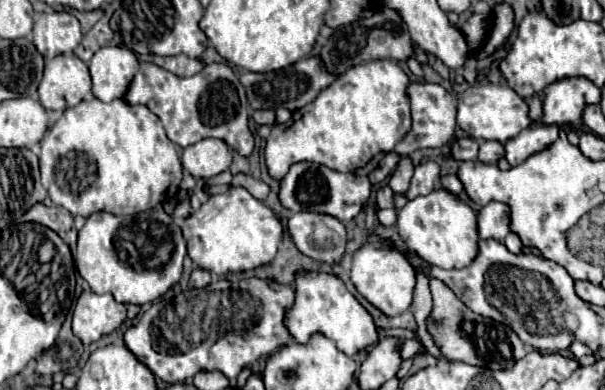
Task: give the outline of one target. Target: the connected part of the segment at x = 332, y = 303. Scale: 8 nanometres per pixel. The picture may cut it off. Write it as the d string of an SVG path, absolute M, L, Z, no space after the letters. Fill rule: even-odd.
M299 271L293 281L295 303L285 313L285 327L297 343L307 343L313 333L323 333L337 343L337 349L353 357L357 351L377 343L377 329L367 309L347 291L345 283L333 273Z

